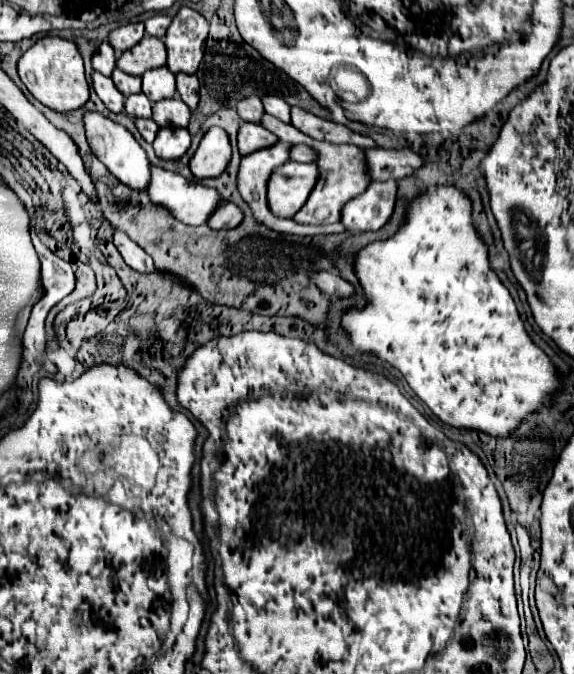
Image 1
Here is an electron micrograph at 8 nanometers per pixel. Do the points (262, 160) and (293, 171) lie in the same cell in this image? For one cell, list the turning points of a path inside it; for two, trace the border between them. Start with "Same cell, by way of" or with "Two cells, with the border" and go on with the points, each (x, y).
Two cells, with the border (291, 161), (280, 166), (280, 169), (277, 169), (272, 174), (267, 187), (267, 197), (270, 210), (276, 216), (280, 218), (293, 218)

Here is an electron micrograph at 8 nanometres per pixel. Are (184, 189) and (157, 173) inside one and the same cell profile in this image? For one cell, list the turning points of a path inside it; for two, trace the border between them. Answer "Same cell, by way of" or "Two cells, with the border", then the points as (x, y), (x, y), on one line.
Same cell, by way of (167, 190)

